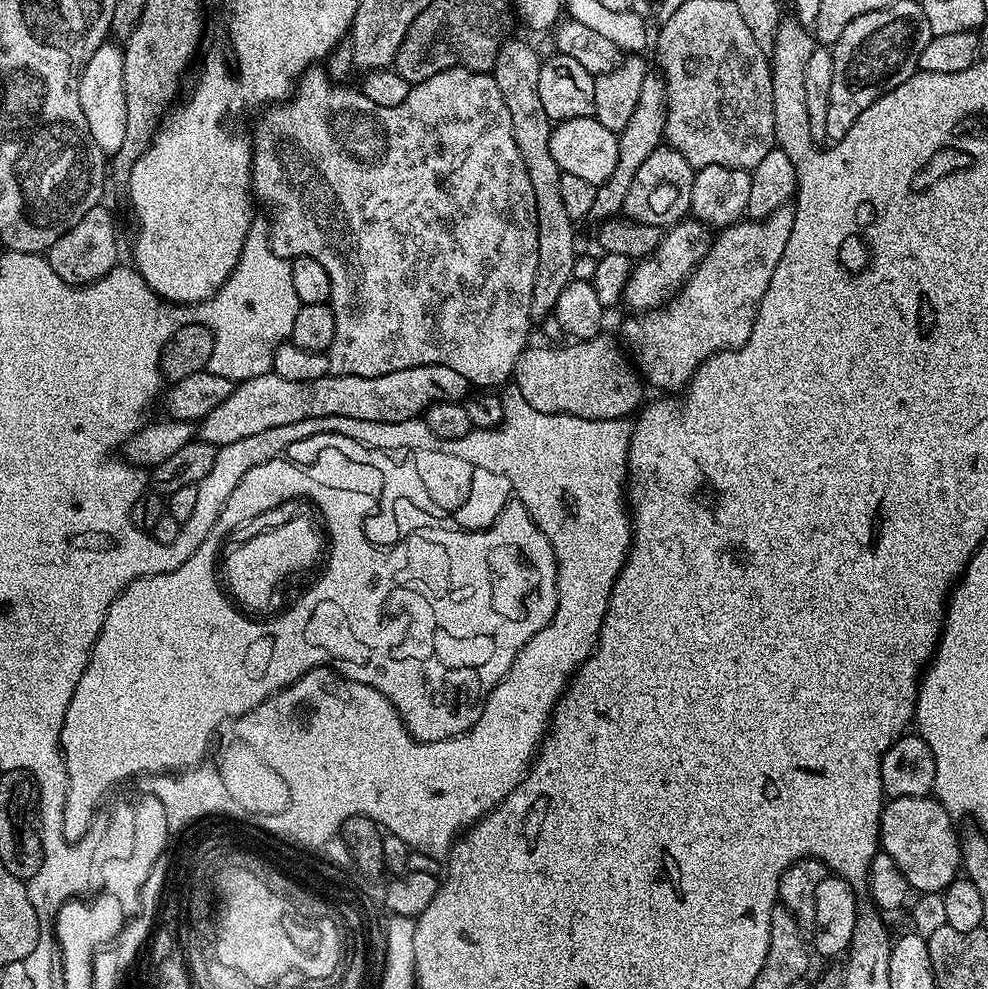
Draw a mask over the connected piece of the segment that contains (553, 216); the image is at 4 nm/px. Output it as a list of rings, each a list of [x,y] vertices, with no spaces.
[[[516,39],[504,41],[490,75],[498,82],[498,90],[502,90],[502,98],[506,101],[506,110],[510,110],[514,142],[518,142],[518,154],[522,154],[522,162],[526,162],[530,186],[534,186],[538,222],[538,267],[534,272],[531,316],[533,321],[540,322],[555,311],[559,295],[575,277],[577,225],[570,214],[566,214],[560,191],[560,167],[558,162],[554,162],[554,154],[550,154],[550,134],[554,122],[542,107],[542,98],[538,98],[538,74],[542,56],[526,41]]]

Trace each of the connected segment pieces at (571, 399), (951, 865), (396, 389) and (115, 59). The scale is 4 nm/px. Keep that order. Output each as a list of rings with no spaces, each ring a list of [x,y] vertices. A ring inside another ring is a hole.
[[[606,334],[573,341],[564,348],[529,345],[515,362],[513,385],[539,413],[554,413],[594,421],[631,417],[643,403],[642,378],[621,345]]]
[[[931,795],[898,798],[885,803],[884,813],[880,815],[880,848],[890,854],[898,870],[906,874],[909,889],[920,894],[943,893],[957,879],[962,868],[961,837],[956,836],[956,828],[952,824],[955,824],[954,818]]]
[[[437,364],[414,366],[410,370],[394,370],[394,374],[382,374],[374,378],[329,374],[306,382],[290,382],[271,371],[258,378],[239,381],[234,394],[230,394],[226,402],[210,410],[210,414],[206,414],[206,418],[199,421],[198,436],[201,440],[219,446],[238,442],[241,438],[251,438],[254,434],[262,434],[262,430],[274,430],[274,426],[290,426],[290,422],[306,422],[306,418],[362,418],[362,422],[406,422],[417,419],[431,404],[447,400],[463,401],[469,395],[468,391],[470,392],[468,380],[462,378],[458,370],[450,370],[450,366]]]
[[[105,42],[90,54],[90,62],[86,62],[80,81],[78,82],[78,102],[82,102],[82,114],[86,114],[86,126],[90,126],[90,134],[94,142],[105,154],[114,154],[122,146],[126,138],[126,94],[122,86],[122,66],[124,50],[119,43]]]

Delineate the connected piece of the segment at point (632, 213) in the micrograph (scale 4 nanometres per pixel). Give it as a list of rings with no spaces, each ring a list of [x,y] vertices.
[[[661,146],[642,162],[634,182],[630,182],[630,191],[626,193],[626,202],[622,209],[623,215],[636,224],[649,224],[664,230],[673,224],[679,224],[692,210],[692,191],[696,172],[678,154],[678,150]]]

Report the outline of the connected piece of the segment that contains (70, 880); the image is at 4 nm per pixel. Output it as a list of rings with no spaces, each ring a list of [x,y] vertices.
[[[46,824],[41,827],[41,835],[44,843],[44,856],[42,866],[38,872],[27,881],[27,897],[31,899],[31,906],[34,907],[34,912],[37,914],[38,919],[38,940],[55,939],[56,916],[61,906],[70,899],[77,899],[85,895],[86,891],[93,878],[94,882],[94,869],[93,869],[93,856],[95,849],[93,845],[89,845],[89,841],[83,840],[78,843],[71,844],[62,835],[62,828],[56,824]]]

